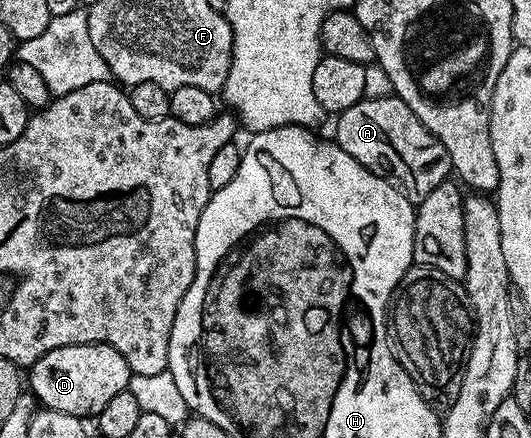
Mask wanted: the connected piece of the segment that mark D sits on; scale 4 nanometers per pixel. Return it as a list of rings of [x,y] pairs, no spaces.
[[[80,344],[63,346],[43,354],[27,372],[27,388],[42,409],[50,408],[63,414],[95,418],[115,398],[126,391],[130,370],[123,354],[106,344]]]

